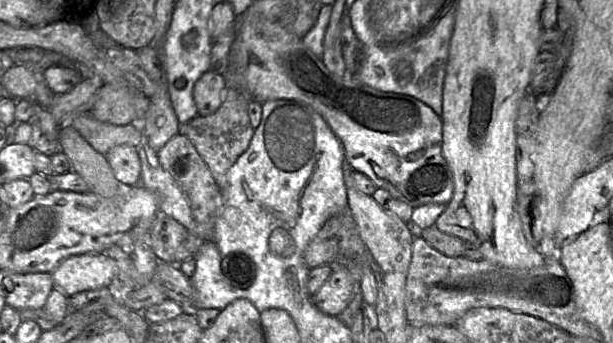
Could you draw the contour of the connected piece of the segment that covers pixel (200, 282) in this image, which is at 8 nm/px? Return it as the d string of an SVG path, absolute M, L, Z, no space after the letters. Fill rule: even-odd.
M205 242L194 259L196 272L191 283L196 291L196 301L192 310L184 313L195 316L200 309L223 310L237 300L228 292L230 284L221 272L222 256L214 243Z

